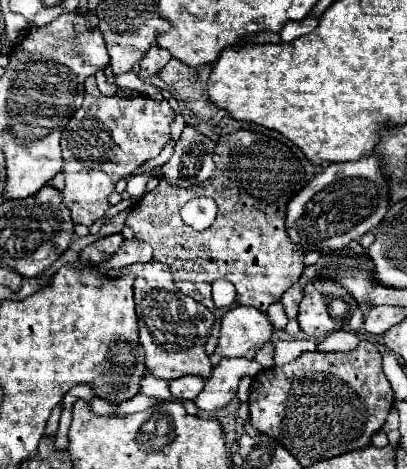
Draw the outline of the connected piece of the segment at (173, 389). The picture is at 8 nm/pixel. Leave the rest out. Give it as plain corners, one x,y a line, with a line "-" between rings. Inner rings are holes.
180,377
178,381
170,381
170,393
174,399
194,399
202,391
204,381
200,377

